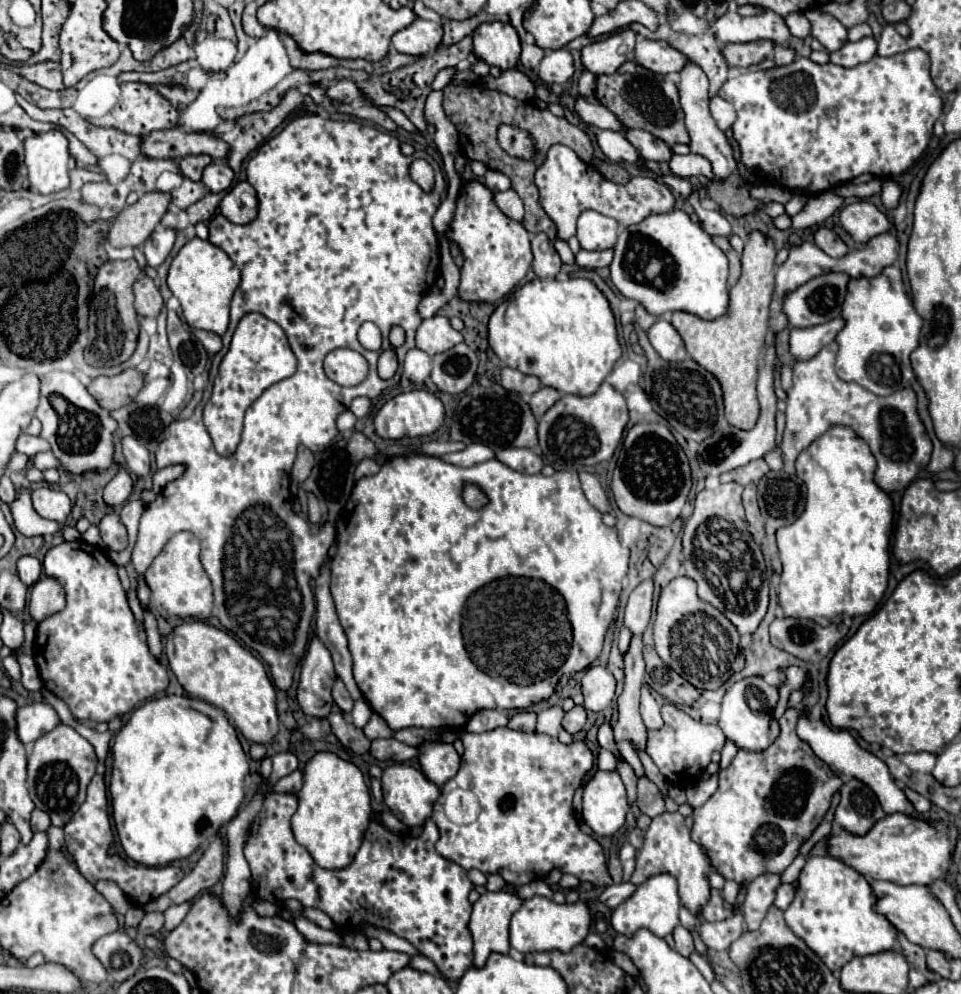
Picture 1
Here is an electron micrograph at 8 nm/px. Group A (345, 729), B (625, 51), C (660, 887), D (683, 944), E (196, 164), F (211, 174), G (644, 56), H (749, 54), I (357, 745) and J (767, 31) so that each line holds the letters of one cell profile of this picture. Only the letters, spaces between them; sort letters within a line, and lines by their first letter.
A I
B
C
D
E
F
G
H
J

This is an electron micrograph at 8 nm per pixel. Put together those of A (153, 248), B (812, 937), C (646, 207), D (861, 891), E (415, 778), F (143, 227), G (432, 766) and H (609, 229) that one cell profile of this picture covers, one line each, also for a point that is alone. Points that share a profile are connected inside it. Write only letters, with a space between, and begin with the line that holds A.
A
B D
C
E
F
G
H

